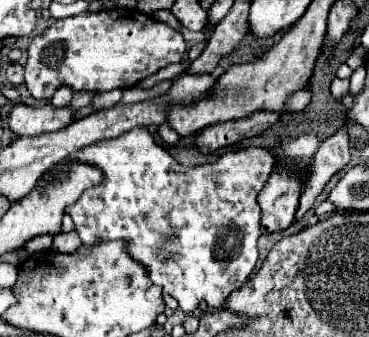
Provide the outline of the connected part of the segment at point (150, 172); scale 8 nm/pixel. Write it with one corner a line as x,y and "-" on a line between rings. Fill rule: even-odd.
136,127
116,139
94,143
70,155
70,159
98,165
104,173
102,185
86,189
80,199
66,209
74,219
82,243
94,245
126,239
130,243
130,255
148,269
150,279
160,285
164,293
170,293
178,301
184,313
192,313
200,301
206,301
210,307
222,307
226,297
240,289
254,271
258,261
258,239
262,235
256,199
276,161
268,149
248,147
228,151
214,163
184,167
162,145
154,143
146,127

